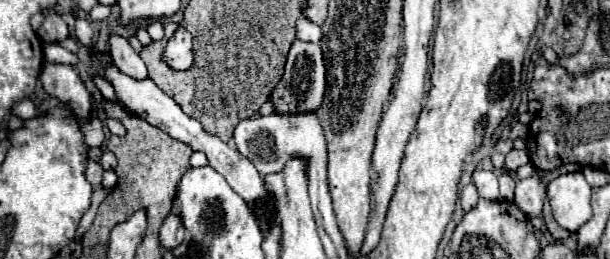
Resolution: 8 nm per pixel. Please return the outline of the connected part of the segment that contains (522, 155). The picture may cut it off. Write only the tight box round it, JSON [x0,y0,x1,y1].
[505,150,529,170]

